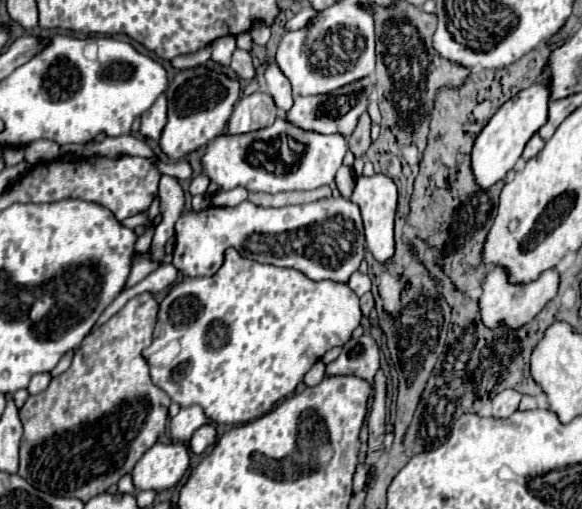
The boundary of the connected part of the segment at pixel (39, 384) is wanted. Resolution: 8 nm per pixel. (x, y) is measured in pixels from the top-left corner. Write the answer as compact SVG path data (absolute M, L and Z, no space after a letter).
M36 374L36 376L30 380L28 392L30 392L30 394L38 394L38 392L46 390L48 384L50 384L50 374Z

